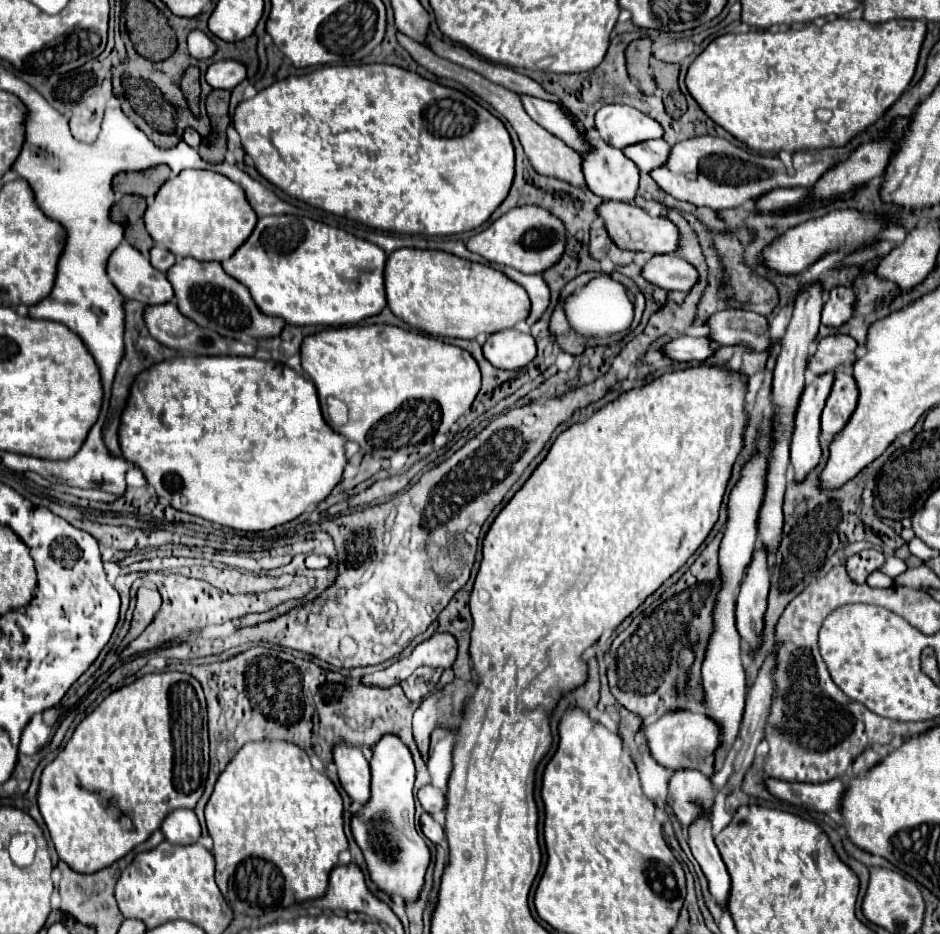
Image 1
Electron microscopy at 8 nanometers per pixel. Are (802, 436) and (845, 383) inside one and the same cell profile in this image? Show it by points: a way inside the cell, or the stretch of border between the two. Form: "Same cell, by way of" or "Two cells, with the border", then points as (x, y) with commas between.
Two cells, with the border (821, 430), (820, 419), (827, 398), (831, 393), (831, 386), (834, 382), (835, 372)

